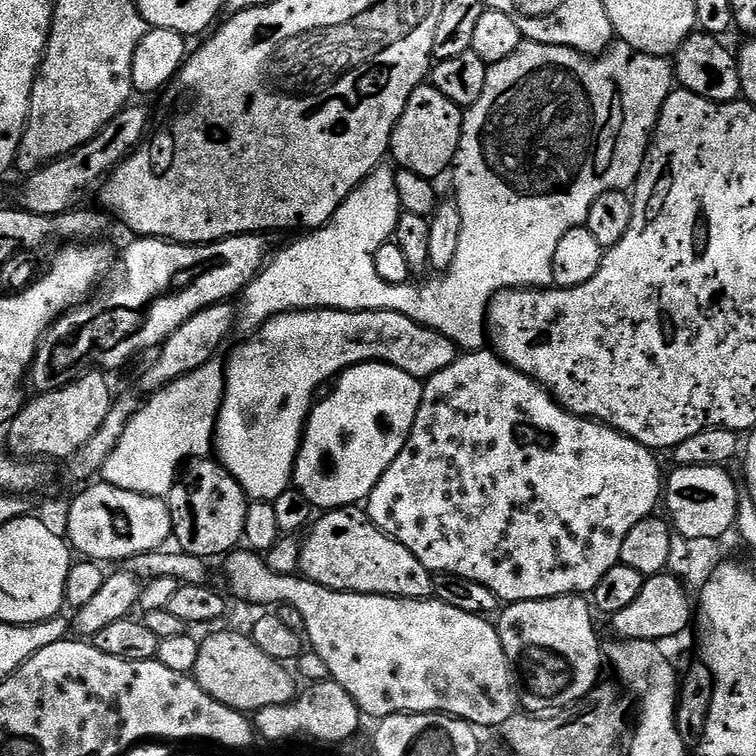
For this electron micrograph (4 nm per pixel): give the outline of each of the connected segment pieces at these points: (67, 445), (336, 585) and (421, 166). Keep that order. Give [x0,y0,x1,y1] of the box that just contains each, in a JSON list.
[[6,370,114,462],[299,506,434,600],[391,82,465,181]]

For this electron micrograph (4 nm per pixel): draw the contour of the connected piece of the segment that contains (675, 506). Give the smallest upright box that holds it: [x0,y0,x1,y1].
[666,466,741,541]

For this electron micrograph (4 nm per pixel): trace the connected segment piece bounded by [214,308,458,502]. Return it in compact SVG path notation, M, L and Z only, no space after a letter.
M301 308L298 312L271 316L255 332L256 336L238 345L228 360L214 452L219 463L242 486L245 496L269 502L293 483L304 425L317 399L316 391L328 379L339 377L353 364L379 362L393 364L424 382L446 370L458 355L450 338L414 322L406 314L390 310L343 312L337 308Z

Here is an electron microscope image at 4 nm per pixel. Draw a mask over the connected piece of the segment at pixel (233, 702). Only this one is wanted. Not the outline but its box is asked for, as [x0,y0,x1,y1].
[194,632,297,714]

